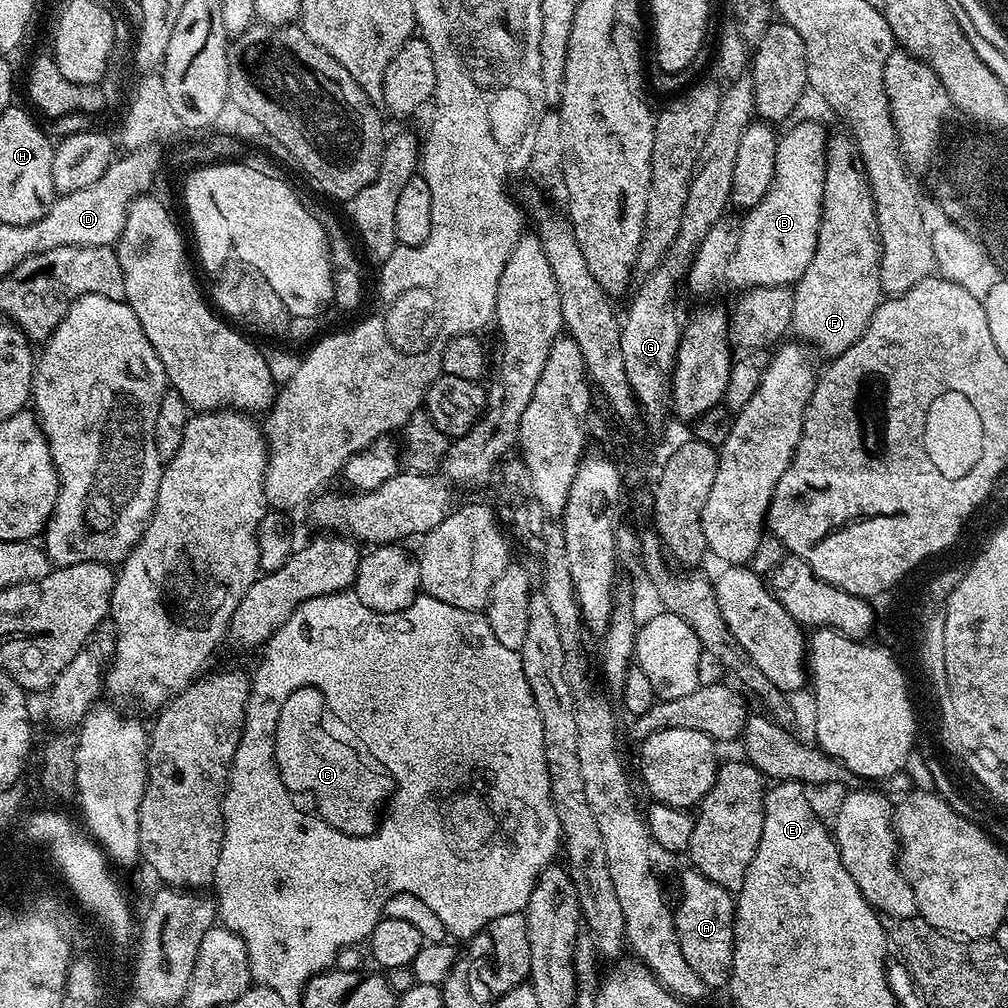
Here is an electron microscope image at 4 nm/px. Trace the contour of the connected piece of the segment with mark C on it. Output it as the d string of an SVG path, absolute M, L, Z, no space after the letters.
M302 687L290 694L289 700L282 704L282 711L276 723L276 767L289 792L298 796L300 793L310 794L314 798L317 808L315 811L321 820L348 836L368 836L374 833L379 825L381 809L395 791L395 784L387 772L383 770L372 772L366 769L359 756L346 743L326 730L321 720L327 708L324 696L316 688Z

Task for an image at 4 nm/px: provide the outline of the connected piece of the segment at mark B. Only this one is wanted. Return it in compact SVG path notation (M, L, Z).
M804 120L796 124L788 133L781 135L776 142L776 161L774 162L774 178L767 194L752 208L743 213L744 221L736 225L729 218L721 218L712 227L710 234L700 243L692 265L688 267L686 288L704 296L712 292L716 284L729 284L739 290L765 288L782 284L795 285L802 278L806 266L810 266L810 258L814 258L814 250L818 242L821 216L823 214L823 184L826 178L827 162L825 148L828 147L830 136L816 120Z

